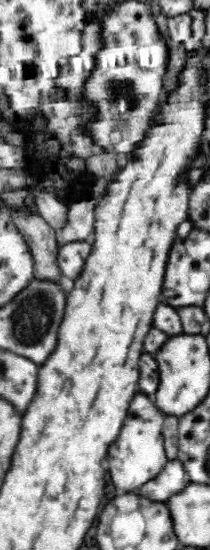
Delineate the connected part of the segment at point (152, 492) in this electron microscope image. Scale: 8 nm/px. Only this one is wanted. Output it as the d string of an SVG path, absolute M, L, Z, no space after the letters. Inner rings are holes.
M180 459L169 460L166 462L167 468L163 468L161 474L158 474L153 480L149 480L136 488L134 492L150 500L151 502L165 502L169 496L182 491L190 479L187 472L184 471Z

